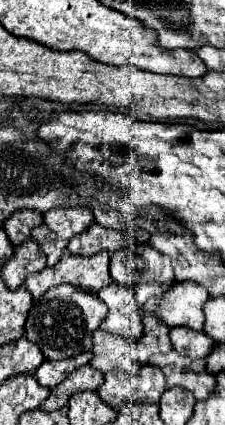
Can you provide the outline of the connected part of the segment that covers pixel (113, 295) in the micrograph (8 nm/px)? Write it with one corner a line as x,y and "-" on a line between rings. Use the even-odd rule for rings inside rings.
109,284
97,292
97,296
107,304
107,318
101,322
101,330
125,336
131,342
143,336
143,316
131,288
123,284

